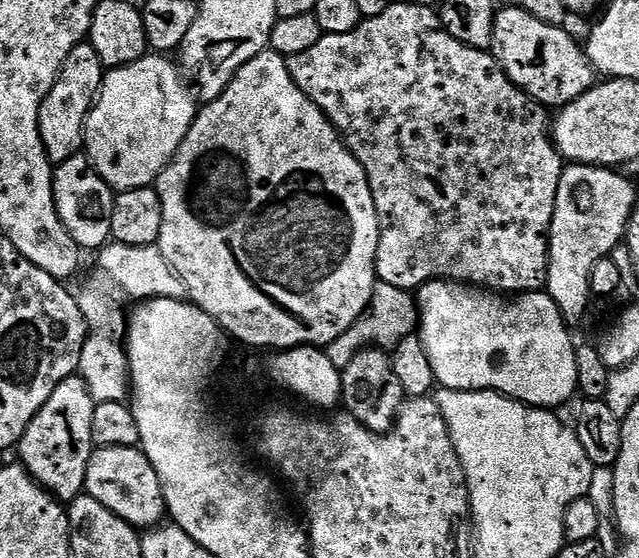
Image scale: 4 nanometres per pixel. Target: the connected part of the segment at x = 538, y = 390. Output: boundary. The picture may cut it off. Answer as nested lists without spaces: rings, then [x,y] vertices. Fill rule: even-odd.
[[[430,280],[428,284],[423,285],[417,292],[417,303],[419,305],[419,326],[417,335],[420,342],[425,346],[425,354],[429,354],[429,366],[433,366],[433,374],[435,375],[435,382],[439,388],[448,388],[449,390],[465,390],[466,392],[499,392],[503,396],[509,397],[511,400],[519,400],[523,404],[529,404],[533,408],[545,408],[548,410],[559,410],[559,407],[570,398],[571,395],[576,395],[579,383],[577,382],[577,358],[575,357],[575,349],[577,347],[576,341],[571,341],[569,325],[564,320],[561,310],[557,306],[557,302],[553,302],[553,298],[548,296],[546,291],[542,292],[521,292],[518,294],[500,294],[492,292],[486,288],[478,287],[474,284],[461,284],[458,280]]]

